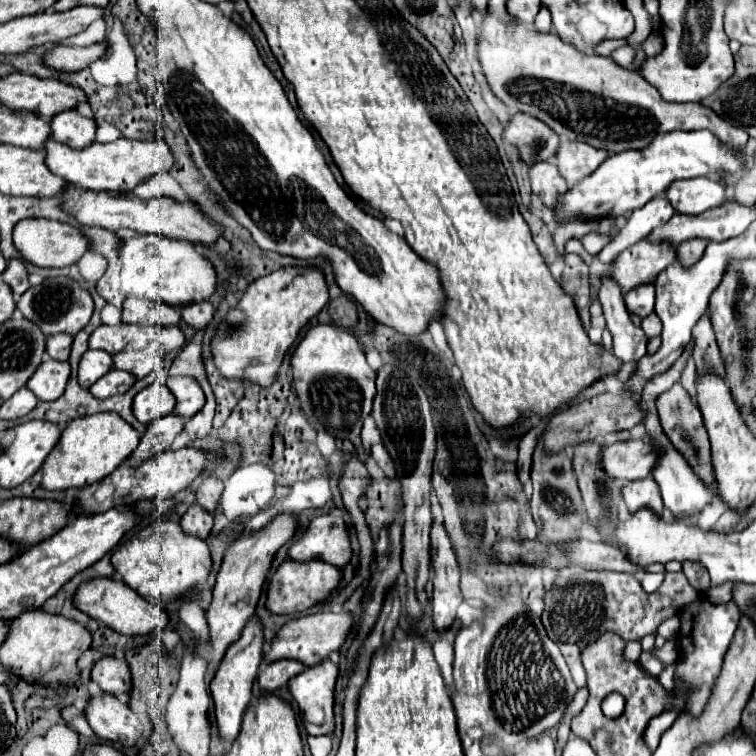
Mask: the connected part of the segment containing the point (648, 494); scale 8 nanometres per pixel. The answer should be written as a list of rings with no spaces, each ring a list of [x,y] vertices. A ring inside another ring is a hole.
[[[652,476],[648,478],[640,478],[636,482],[628,482],[624,488],[622,488],[622,496],[628,504],[628,510],[630,512],[636,512],[638,508],[642,506],[648,506],[650,510],[654,510],[658,516],[662,516],[662,498],[660,498],[660,490],[658,490],[658,484],[654,482]]]

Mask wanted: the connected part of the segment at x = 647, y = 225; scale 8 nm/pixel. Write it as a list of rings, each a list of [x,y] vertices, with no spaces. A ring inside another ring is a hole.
[[[666,196],[660,198],[652,198],[652,202],[648,202],[648,206],[642,206],[640,210],[634,210],[632,216],[628,218],[626,226],[622,228],[622,232],[610,240],[610,244],[606,244],[596,256],[602,264],[610,264],[624,248],[636,244],[638,240],[646,238],[656,226],[668,222],[674,214],[672,204],[668,202]]]

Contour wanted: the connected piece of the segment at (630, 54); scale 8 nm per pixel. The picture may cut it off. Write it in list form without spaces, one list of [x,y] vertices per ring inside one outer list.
[[[622,46],[622,48],[614,50],[614,52],[610,54],[610,58],[612,58],[616,64],[620,64],[620,66],[630,68],[632,58],[634,58],[634,50],[632,50],[632,48],[628,48],[628,46]]]

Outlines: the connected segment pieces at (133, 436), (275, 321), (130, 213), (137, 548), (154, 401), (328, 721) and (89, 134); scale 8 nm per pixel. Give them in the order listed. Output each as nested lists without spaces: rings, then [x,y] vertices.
[[[102,412],[70,420],[62,430],[58,446],[52,448],[52,452],[44,460],[44,466],[40,468],[42,472],[40,488],[68,490],[90,486],[92,482],[98,482],[108,474],[112,474],[130,456],[130,452],[136,450],[138,442],[140,434],[114,412]]]
[[[286,266],[254,280],[238,304],[228,310],[224,320],[214,330],[210,352],[216,370],[228,380],[242,380],[246,370],[262,362],[268,352],[272,352],[272,358],[278,358],[280,370],[284,354],[294,344],[302,326],[314,318],[326,302],[328,286],[322,272],[316,268]]]
[[[68,184],[62,190],[62,206],[66,214],[72,214],[82,226],[98,226],[116,232],[118,228],[130,228],[138,234],[160,234],[176,240],[188,240],[192,244],[214,244],[222,230],[220,226],[210,224],[200,210],[194,208],[192,202],[174,202],[172,198],[152,198],[142,200],[134,192],[132,194],[112,194],[108,192],[94,192],[94,190],[80,190],[74,184]]]
[[[164,522],[162,526],[146,526],[132,534],[120,548],[112,554],[112,566],[116,576],[134,588],[142,596],[154,596],[164,604],[182,594],[188,586],[204,580],[210,574],[212,560],[208,546],[202,538],[192,538],[192,534],[184,534],[178,522]]]
[[[154,382],[152,386],[148,386],[136,394],[132,412],[138,422],[150,424],[160,416],[170,414],[174,410],[174,404],[176,404],[176,400],[174,400],[172,392],[168,390],[168,386],[162,382]]]
[[[322,660],[312,668],[296,674],[288,682],[288,690],[296,700],[304,730],[310,736],[330,734],[334,730],[334,686],[338,668],[330,660]]]
[[[72,108],[72,110],[60,112],[52,118],[50,130],[52,130],[52,138],[56,142],[62,142],[62,144],[78,150],[78,148],[84,148],[90,142],[94,142],[96,122],[92,118],[82,116],[76,108]]]

